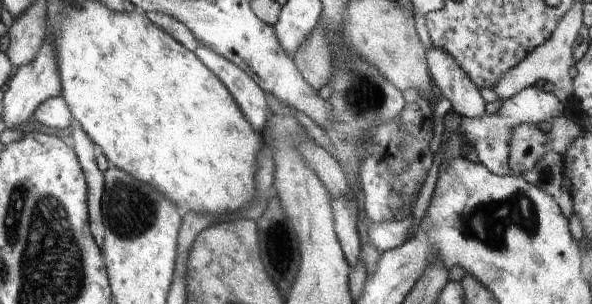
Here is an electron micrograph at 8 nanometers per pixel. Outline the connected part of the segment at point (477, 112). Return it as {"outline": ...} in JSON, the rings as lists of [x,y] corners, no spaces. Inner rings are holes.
{"outline":[[[432,45],[428,51],[428,60],[435,85],[455,112],[473,119],[481,119],[487,114],[485,99],[478,87],[467,77],[467,73],[461,69],[461,65],[457,65],[455,57]]]}

